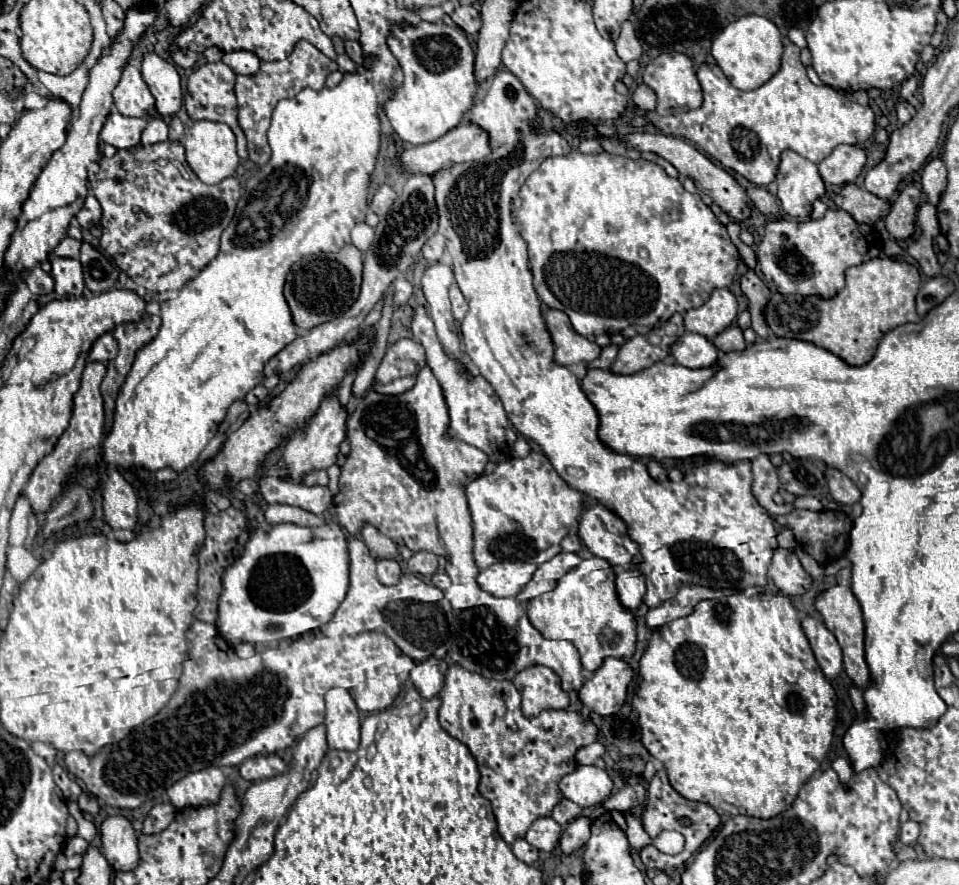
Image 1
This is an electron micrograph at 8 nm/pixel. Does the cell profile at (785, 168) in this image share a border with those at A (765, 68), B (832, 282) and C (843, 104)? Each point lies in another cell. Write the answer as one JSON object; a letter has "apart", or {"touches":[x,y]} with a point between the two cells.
{"A":"apart","B":{"touches":[797,219]},"C":{"touches":[796,153]}}

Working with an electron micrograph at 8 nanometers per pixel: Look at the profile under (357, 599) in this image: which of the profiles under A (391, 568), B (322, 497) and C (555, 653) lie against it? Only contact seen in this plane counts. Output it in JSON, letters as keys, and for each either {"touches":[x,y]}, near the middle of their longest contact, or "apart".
{"A":{"touches":[383,583]},"B":"apart","C":{"touches":[451,643]}}

